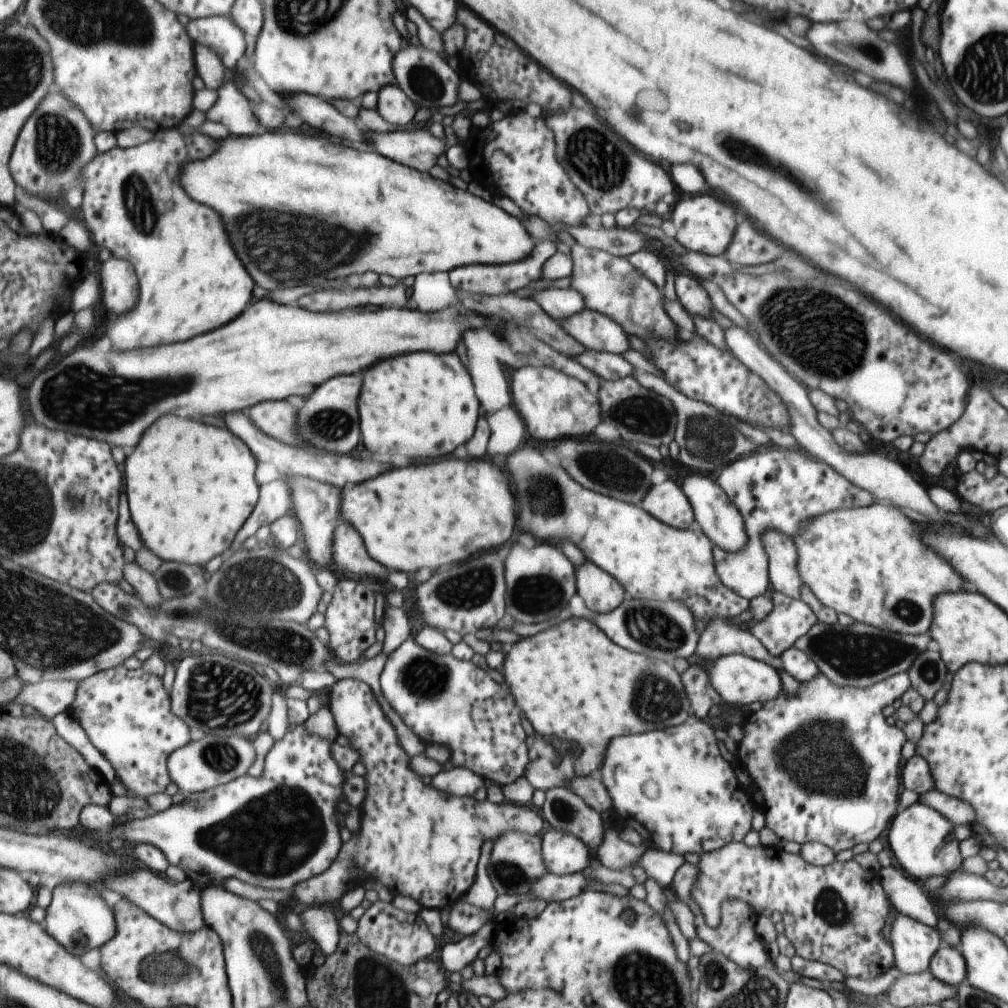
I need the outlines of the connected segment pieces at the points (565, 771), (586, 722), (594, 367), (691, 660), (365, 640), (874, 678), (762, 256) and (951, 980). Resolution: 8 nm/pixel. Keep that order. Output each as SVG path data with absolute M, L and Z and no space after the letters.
M547 756L535 757L527 765L525 780L531 784L534 790L549 790L549 788L566 788L569 778L573 778L573 770L567 766L567 762L559 762L553 766Z
M564 615L561 618L567 620L509 646L500 677L507 683L507 690L514 695L519 710L523 711L535 734L559 736L559 740L573 742L581 748L581 754L575 760L577 776L598 775L606 757L603 750L609 738L669 728L687 720L690 702L683 692L682 680L669 664L615 646L595 623L583 617Z
M585 350L579 356L572 358L580 365L583 364L587 370L591 370L595 375L599 376L601 381L619 380L631 374L631 366L617 354L607 354L607 352L593 352L593 350Z
M729 654L729 656L715 658L715 660L703 660L703 658L691 655L686 661L688 664L705 668L705 672L709 674L707 678L709 678L711 686L723 698L723 702L727 702L728 708L740 708L751 702L761 702L761 704L771 702L782 689L777 671L773 670L771 666L767 666L767 663L759 662L758 659L748 655Z
M343 578L336 583L326 612L324 627L329 631L329 646L341 663L355 660L373 644L375 632L375 592L359 580Z
M855 621L849 626L815 623L807 634L793 642L793 648L809 656L820 673L835 686L868 689L888 676L905 673L913 660L927 650L930 640L929 632L921 635L899 634Z
M746 217L735 229L734 240L727 246L723 257L737 271L745 266L755 266L774 261L783 254L783 248L767 236L751 230L750 219Z
M943 943L930 961L928 971L945 984L955 986L965 978L965 959L955 948Z

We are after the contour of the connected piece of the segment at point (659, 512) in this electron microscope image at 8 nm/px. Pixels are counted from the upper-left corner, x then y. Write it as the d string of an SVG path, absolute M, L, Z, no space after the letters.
M666 479L660 484L651 486L646 492L646 497L638 504L641 510L659 522L676 529L689 529L689 522L693 520L691 507L687 508L687 497L671 480Z

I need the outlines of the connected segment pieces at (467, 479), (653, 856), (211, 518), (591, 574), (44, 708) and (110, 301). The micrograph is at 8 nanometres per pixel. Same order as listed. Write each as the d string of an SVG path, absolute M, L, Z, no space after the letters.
M441 460L441 462L433 462L433 464L419 464L419 466L403 466L403 468L393 468L387 470L367 482L359 482L355 486L343 489L343 518L345 522L351 524L351 528L355 528L355 532L363 538L363 542L367 542L367 554L371 554L371 558L375 558L375 562L379 562L381 566L388 569L389 572L397 570L397 572L415 572L417 568L429 568L435 570L439 566L451 564L451 562L459 562L465 560L467 556L475 554L477 550L485 550L485 548L495 548L503 542L507 542L513 534L513 526L515 526L515 516L513 516L513 496L509 492L509 486L501 474L499 468L495 468L493 464L485 462L485 460Z
M649 847L643 856L637 860L637 866L641 866L646 876L653 878L659 888L666 890L670 886L673 874L681 864L685 863L683 855L663 852Z
M179 416L155 422L143 446L125 462L125 490L146 547L163 561L201 566L227 552L260 499L253 453L227 428Z
M583 560L582 564L573 566L573 570L576 593L591 612L609 612L623 602L623 587L593 562Z
M81 679L43 681L26 684L11 705L20 706L24 711L30 710L54 720L61 713L69 711L77 698Z
M107 260L103 264L103 298L107 310L113 316L119 316L131 310L139 300L139 278L131 262L127 260Z

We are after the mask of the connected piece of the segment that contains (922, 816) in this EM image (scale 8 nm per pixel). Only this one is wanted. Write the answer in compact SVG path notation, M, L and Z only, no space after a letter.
M918 800L895 815L887 832L887 844L900 868L913 879L947 875L962 866L957 838L951 834L951 821Z

